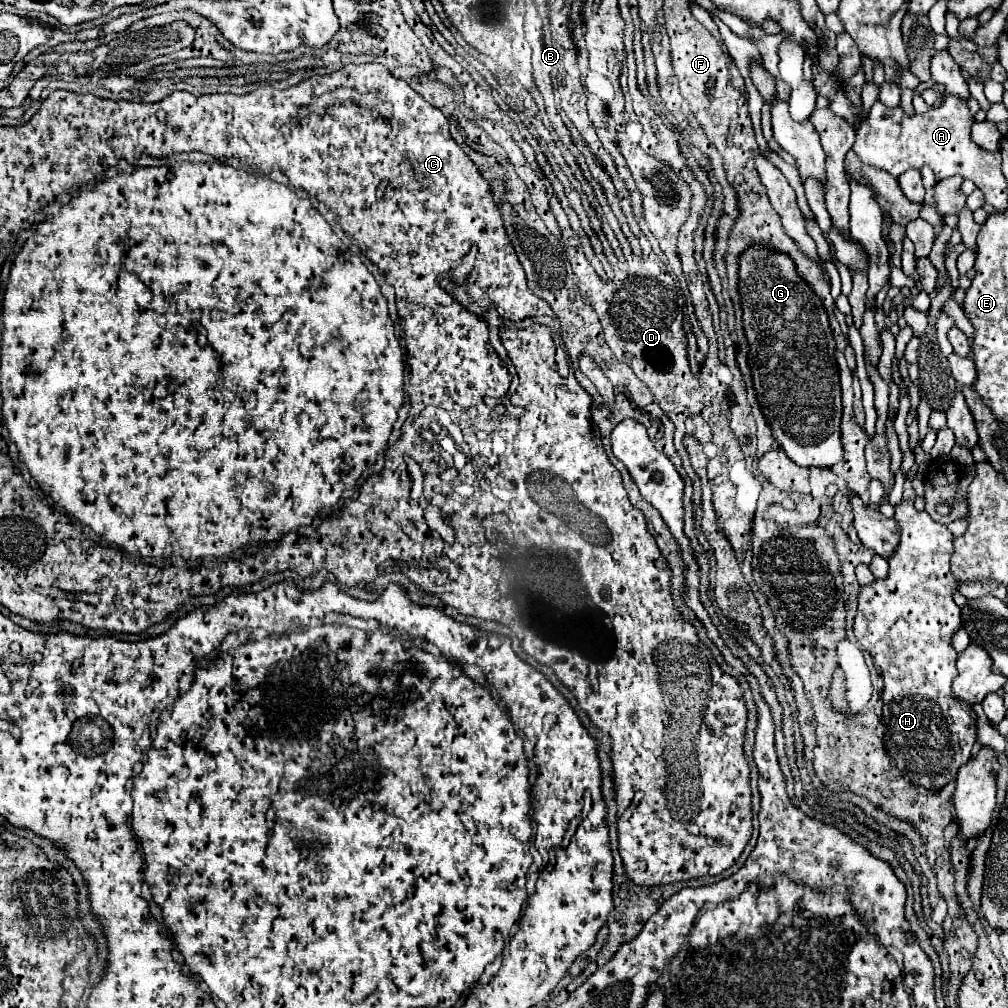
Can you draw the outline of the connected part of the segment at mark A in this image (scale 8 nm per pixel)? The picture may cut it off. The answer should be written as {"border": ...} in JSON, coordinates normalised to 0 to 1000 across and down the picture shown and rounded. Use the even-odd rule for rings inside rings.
{"border":[[[937,93],[935,103],[921,109],[919,113],[899,113],[893,105],[879,107],[871,99],[861,113],[861,121],[855,119],[855,123],[849,127],[849,143],[845,149],[851,153],[851,157],[857,163],[879,169],[887,177],[891,177],[901,167],[913,169],[915,165],[923,165],[931,179],[938,179],[942,175],[952,173],[954,177],[964,179],[968,187],[976,190],[978,202],[986,204],[988,208],[996,208],[998,192],[996,192],[996,175],[992,169],[992,161],[994,161],[992,153],[980,151],[964,141],[962,137],[964,123],[966,123],[966,115],[962,113],[958,99],[944,93]]]}

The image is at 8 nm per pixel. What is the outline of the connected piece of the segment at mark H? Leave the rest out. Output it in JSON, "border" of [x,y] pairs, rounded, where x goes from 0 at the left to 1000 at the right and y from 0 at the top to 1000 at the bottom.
{"border":[[[897,496],[889,502],[887,516],[891,520],[893,540],[885,552],[881,552],[883,567],[877,575],[867,575],[867,579],[855,581],[845,625],[853,641],[865,651],[877,675],[875,706],[881,750],[887,760],[903,772],[903,776],[931,786],[935,780],[942,778],[948,772],[950,762],[962,754],[962,744],[968,736],[968,706],[962,698],[944,688],[950,649],[942,641],[942,633],[954,619],[952,601],[946,597],[950,575],[942,565],[946,550],[944,530],[937,520],[927,518],[919,508],[909,508],[905,498]]]}

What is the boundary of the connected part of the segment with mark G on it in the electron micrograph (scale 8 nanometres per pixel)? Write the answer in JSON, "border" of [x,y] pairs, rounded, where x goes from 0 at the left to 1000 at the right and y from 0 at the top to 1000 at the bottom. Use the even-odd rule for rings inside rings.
{"border":[[[746,242],[734,252],[732,282],[732,292],[736,296],[736,321],[744,343],[742,363],[746,369],[754,407],[766,425],[766,433],[780,448],[780,452],[792,462],[825,464],[835,456],[837,450],[833,438],[835,387],[829,359],[829,339],[815,298],[792,272],[788,258],[782,252],[758,242]]]}

